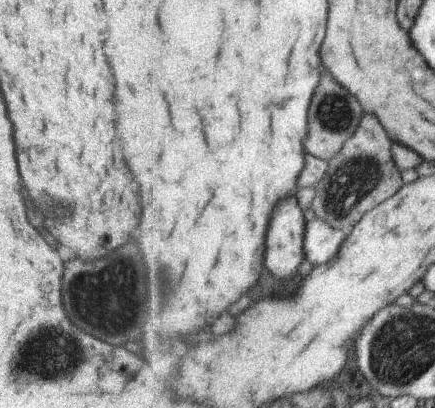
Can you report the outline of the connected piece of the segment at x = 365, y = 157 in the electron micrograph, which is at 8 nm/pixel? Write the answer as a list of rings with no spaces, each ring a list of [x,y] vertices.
[[[364,114],[356,132],[343,149],[328,162],[323,180],[316,186],[311,216],[323,218],[337,229],[351,230],[364,215],[395,196],[405,185],[391,151],[393,140],[374,114]]]

